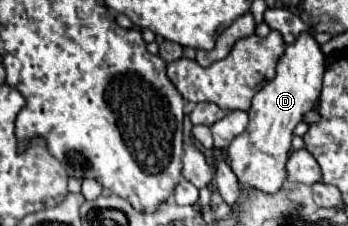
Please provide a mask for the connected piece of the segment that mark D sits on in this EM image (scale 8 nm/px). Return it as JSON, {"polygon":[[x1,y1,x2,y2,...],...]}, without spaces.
{"polygon":[[301,32,301,36,297,36,297,40,293,44,285,46,285,52,279,56,277,68,275,68,275,78,269,80,255,96,253,96,253,104,249,110,249,124,245,128,245,132,241,136,237,136,231,146,229,146,229,160,231,160,231,168,237,174,239,182,243,188,259,188,267,194,277,192,281,188,281,184,287,180,287,172,285,172,285,162,289,158,289,150,291,150,291,138,293,138,293,128,301,122,303,114,309,112,319,94,321,94,321,82,323,82,323,72,325,72,325,54,321,50,321,44,315,40,313,32]]}

